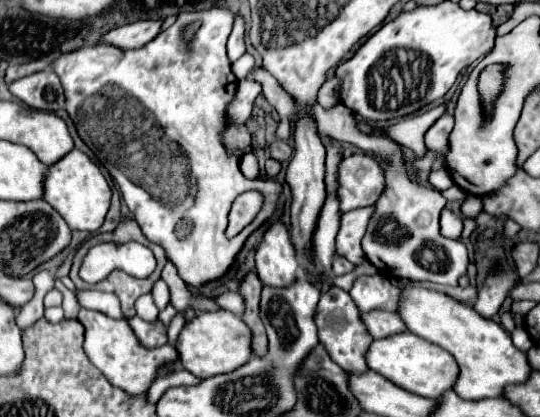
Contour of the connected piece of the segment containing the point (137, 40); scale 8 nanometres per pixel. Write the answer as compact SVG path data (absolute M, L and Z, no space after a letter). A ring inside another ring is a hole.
M141 19L117 29L111 29L107 35L101 37L103 43L109 45L117 45L119 49L137 49L147 45L149 41L153 41L159 33L161 33L161 25L163 21L149 21L149 19Z

